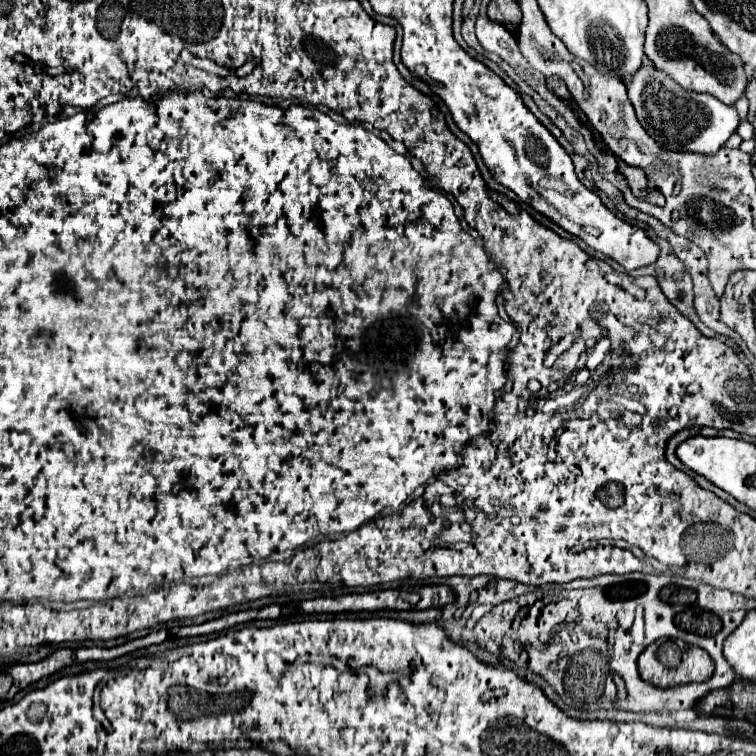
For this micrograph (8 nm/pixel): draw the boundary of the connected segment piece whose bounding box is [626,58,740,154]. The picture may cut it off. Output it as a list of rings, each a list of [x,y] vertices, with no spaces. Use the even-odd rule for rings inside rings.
[[[644,58],[640,72],[626,82],[628,98],[634,104],[636,116],[644,130],[668,150],[692,150],[700,154],[714,154],[738,128],[738,112],[734,106],[726,106],[714,96],[696,94],[680,88],[668,74],[654,68],[654,64]]]

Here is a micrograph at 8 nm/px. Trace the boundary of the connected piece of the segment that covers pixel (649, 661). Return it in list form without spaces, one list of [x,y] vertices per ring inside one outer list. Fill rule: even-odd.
[[[660,638],[640,654],[638,670],[640,670],[642,680],[646,680],[658,688],[670,688],[670,686],[678,686],[678,684],[708,680],[714,672],[714,662],[710,662],[708,652],[704,652],[698,646],[686,644],[680,638]]]

